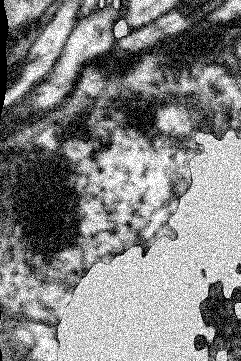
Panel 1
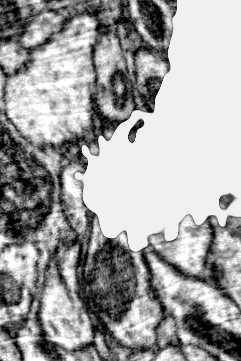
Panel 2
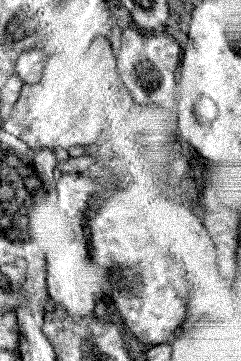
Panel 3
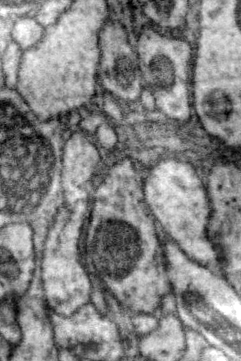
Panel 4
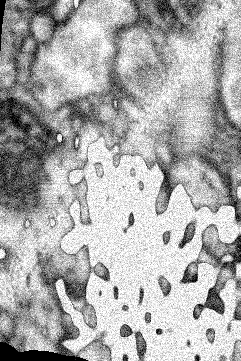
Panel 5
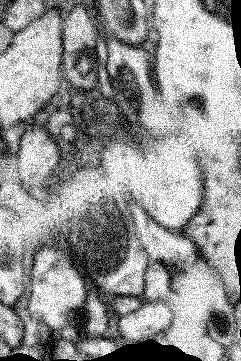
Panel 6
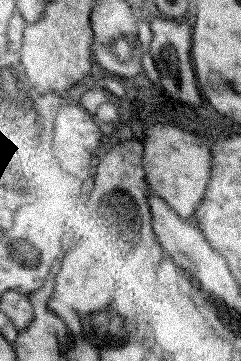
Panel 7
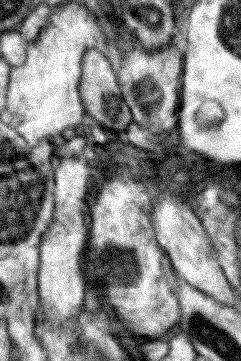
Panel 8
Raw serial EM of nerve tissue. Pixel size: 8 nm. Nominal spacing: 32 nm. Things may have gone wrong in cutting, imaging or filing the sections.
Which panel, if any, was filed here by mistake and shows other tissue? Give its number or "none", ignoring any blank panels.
1

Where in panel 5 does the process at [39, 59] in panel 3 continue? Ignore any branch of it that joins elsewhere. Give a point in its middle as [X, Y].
[42, 27]

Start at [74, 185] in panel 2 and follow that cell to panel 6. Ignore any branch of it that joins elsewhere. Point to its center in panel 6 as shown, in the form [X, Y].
[38, 152]

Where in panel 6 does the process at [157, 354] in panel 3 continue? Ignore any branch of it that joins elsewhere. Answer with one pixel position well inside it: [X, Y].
[125, 305]

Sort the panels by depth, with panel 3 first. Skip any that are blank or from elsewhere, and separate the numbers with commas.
3, 8, 5, 4, 2, 7, 6

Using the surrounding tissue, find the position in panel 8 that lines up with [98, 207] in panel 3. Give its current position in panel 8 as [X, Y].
[96, 193]

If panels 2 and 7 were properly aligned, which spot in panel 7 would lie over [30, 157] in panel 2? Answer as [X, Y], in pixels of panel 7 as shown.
[29, 99]

